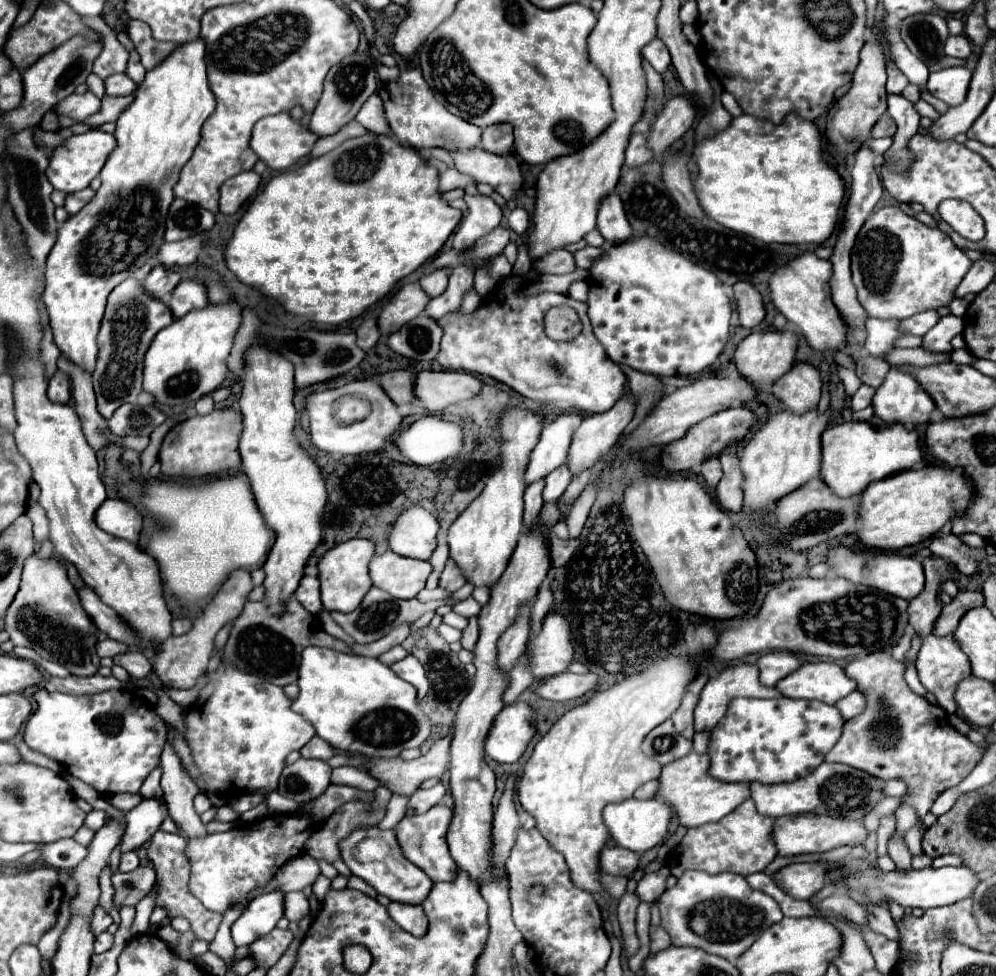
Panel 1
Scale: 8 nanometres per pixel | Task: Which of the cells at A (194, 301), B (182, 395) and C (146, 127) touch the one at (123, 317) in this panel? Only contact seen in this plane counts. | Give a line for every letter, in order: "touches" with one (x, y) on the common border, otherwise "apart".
A: touches (170, 310)
B: touches (143, 364)
C: touches (101, 321)

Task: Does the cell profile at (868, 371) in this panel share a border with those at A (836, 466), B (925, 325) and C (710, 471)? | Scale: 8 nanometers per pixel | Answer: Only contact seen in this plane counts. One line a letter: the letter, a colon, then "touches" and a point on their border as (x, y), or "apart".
A: apart
B: apart
C: apart

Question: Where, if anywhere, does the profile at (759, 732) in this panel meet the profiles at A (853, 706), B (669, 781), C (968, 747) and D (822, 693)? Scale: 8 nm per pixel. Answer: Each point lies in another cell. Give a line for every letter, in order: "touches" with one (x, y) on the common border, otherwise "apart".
A: touches (839, 712)
B: touches (717, 778)
C: touches (836, 742)
D: touches (808, 699)

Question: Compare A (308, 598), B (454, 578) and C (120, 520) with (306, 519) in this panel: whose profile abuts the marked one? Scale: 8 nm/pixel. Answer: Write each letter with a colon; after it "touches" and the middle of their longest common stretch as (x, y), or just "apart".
A: touches (298, 585)
B: apart
C: apart

